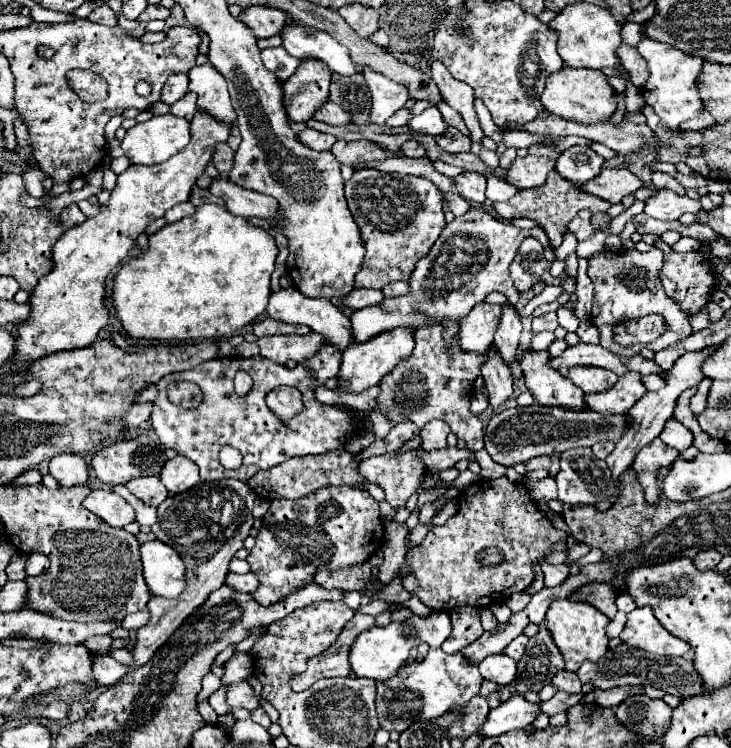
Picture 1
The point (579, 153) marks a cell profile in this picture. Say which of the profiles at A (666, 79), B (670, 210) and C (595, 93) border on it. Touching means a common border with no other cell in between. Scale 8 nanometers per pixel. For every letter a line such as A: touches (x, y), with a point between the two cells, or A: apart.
A: apart
B: apart
C: apart

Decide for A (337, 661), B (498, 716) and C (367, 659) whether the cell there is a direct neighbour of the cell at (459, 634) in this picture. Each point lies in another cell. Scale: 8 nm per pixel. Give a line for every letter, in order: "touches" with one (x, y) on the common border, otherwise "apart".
A: apart
B: apart
C: touches (450, 628)

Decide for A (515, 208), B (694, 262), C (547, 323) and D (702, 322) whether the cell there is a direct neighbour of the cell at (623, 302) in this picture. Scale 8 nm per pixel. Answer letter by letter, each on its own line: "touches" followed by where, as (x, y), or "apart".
A: apart
B: touches (662, 285)
C: apart
D: touches (690, 324)

